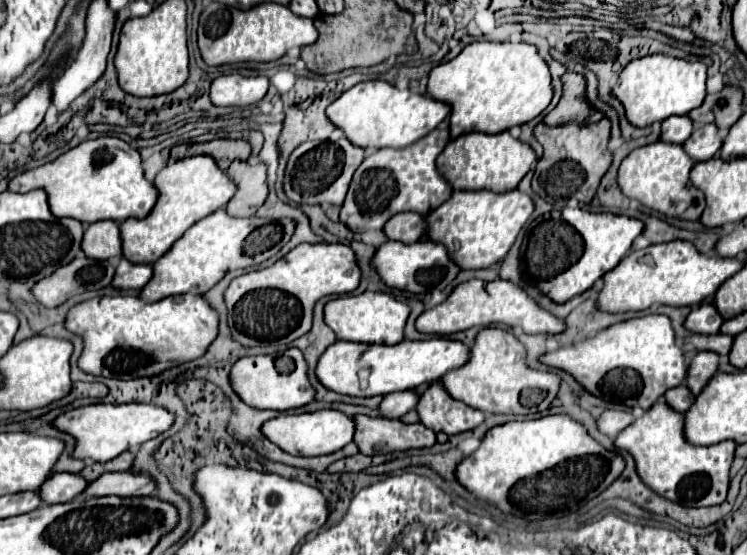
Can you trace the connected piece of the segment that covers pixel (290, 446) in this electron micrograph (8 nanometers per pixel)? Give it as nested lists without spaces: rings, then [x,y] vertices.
[[[331,409],[303,413],[303,415],[279,415],[263,423],[263,435],[269,441],[273,441],[273,445],[279,445],[279,449],[283,449],[285,453],[303,455],[303,457],[329,455],[333,451],[339,451],[343,445],[353,441],[353,433],[355,433],[353,419],[339,411],[331,411]]]

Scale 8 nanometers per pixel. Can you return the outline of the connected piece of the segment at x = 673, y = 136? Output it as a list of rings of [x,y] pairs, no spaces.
[[[683,115],[683,117],[669,117],[669,119],[665,119],[661,123],[661,137],[659,139],[665,141],[665,143],[681,145],[683,141],[689,139],[691,131],[693,131],[693,123],[691,123],[691,119],[687,115]]]

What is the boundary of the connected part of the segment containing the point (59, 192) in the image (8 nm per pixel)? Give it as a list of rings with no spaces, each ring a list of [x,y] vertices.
[[[97,137],[93,141],[83,141],[59,155],[55,161],[15,175],[7,189],[17,193],[43,189],[49,199],[49,209],[55,213],[55,217],[71,217],[83,221],[83,225],[103,219],[119,223],[129,217],[143,219],[157,201],[155,185],[143,175],[139,151],[117,137]]]

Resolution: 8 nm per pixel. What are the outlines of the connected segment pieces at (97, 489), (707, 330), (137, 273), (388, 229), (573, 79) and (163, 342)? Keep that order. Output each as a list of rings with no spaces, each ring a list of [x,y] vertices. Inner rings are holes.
[[[131,471],[123,473],[103,473],[95,481],[87,485],[87,491],[81,495],[89,497],[103,497],[103,495],[117,495],[117,497],[143,497],[155,491],[155,481],[147,475],[135,475]]]
[[[699,305],[693,307],[691,313],[687,315],[683,327],[691,333],[703,333],[703,335],[711,335],[711,333],[719,333],[723,319],[717,313],[715,305]]]
[[[121,259],[121,263],[115,269],[115,277],[111,281],[111,285],[115,289],[141,289],[153,275],[151,265],[137,265],[137,263],[129,263],[127,259]]]
[[[397,213],[387,221],[383,233],[393,241],[415,243],[425,235],[425,221],[417,213]]]
[[[567,71],[561,77],[561,83],[563,83],[563,95],[561,95],[557,107],[545,115],[545,119],[543,119],[545,125],[555,127],[555,125],[565,125],[569,121],[579,123],[579,125],[593,125],[603,117],[603,113],[591,109],[585,101],[583,75]]]
[[[193,293],[165,297],[155,303],[145,303],[133,295],[95,297],[71,307],[65,317],[65,329],[83,339],[83,351],[81,357],[77,359],[79,369],[95,377],[115,377],[115,379],[151,377],[179,363],[201,357],[211,345],[211,341],[217,337],[217,325],[219,325],[217,311],[211,309],[201,295]]]

